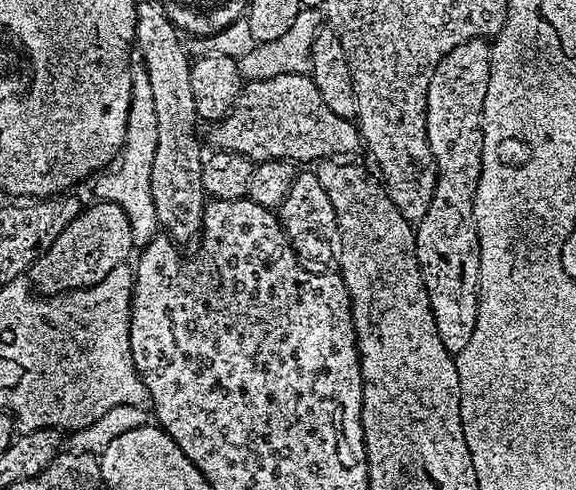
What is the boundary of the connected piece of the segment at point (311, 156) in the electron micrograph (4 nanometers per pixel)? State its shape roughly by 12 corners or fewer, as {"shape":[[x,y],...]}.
{"shape":[[307,74],[247,82],[210,130],[256,164],[361,146]]}

